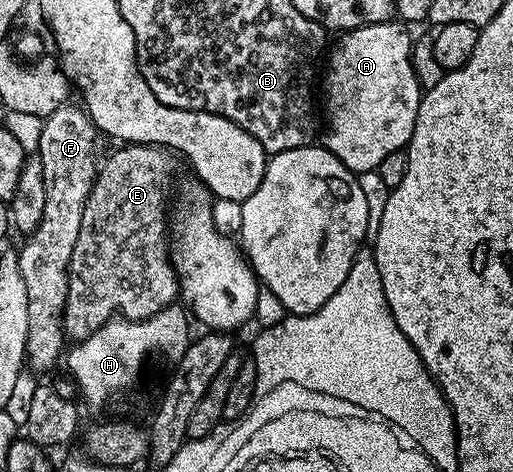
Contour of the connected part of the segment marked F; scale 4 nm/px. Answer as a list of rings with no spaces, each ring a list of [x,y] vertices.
[[[64,104],[49,117],[43,119],[38,155],[43,165],[45,180],[45,208],[41,224],[31,234],[26,235],[24,246],[18,247],[21,260],[21,277],[25,279],[25,289],[29,292],[29,332],[27,333],[26,361],[35,370],[51,370],[60,365],[65,354],[63,313],[67,307],[67,269],[73,254],[73,244],[77,244],[77,232],[81,232],[81,216],[85,212],[85,200],[95,183],[97,163],[100,161],[99,141],[101,135],[93,120],[82,105]]]

